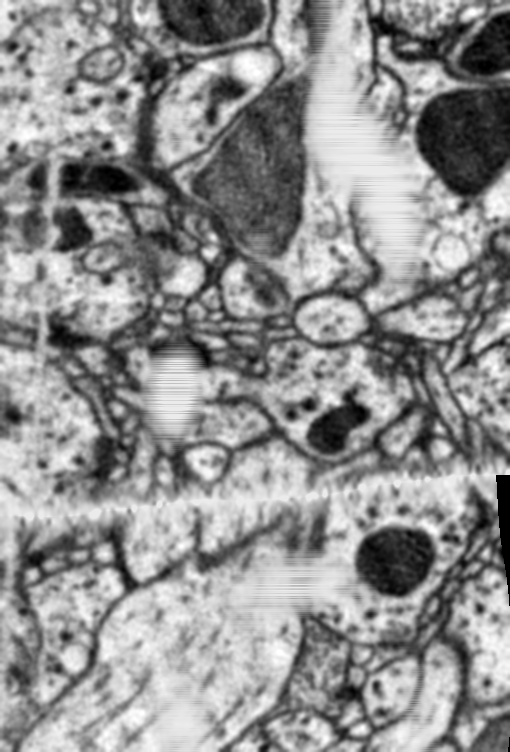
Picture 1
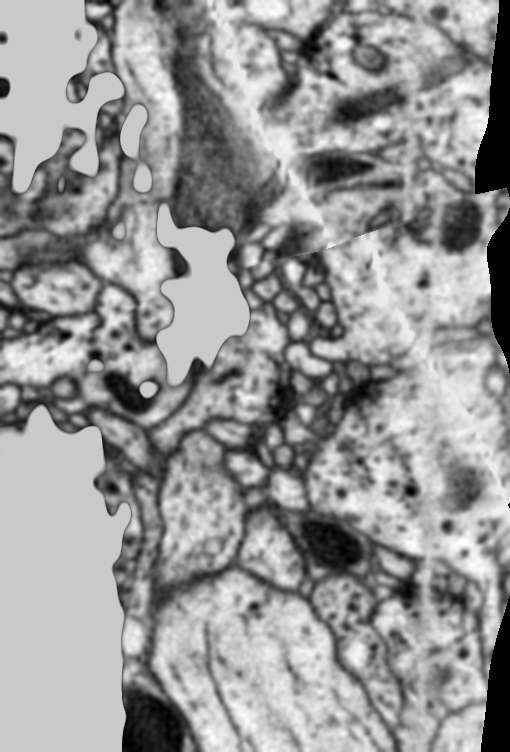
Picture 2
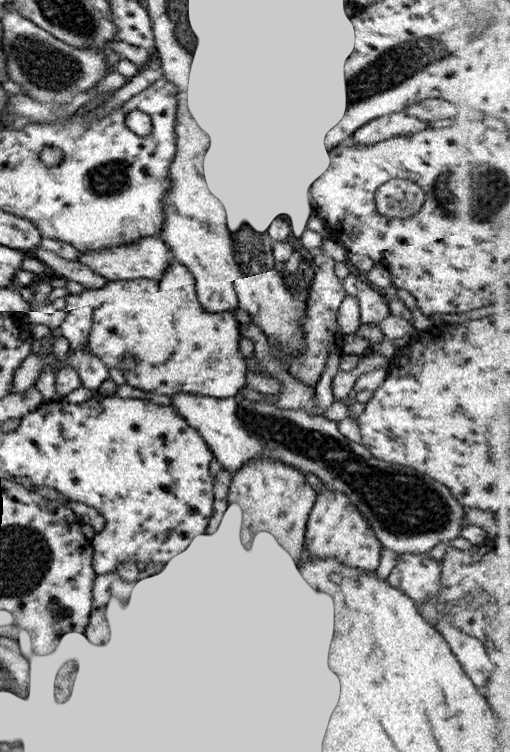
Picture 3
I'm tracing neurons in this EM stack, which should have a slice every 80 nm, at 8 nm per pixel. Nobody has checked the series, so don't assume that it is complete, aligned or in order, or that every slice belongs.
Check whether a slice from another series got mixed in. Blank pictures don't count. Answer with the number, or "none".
none

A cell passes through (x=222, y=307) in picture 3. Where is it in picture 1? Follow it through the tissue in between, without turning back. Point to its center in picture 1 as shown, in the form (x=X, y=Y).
(x=328, y=320)

